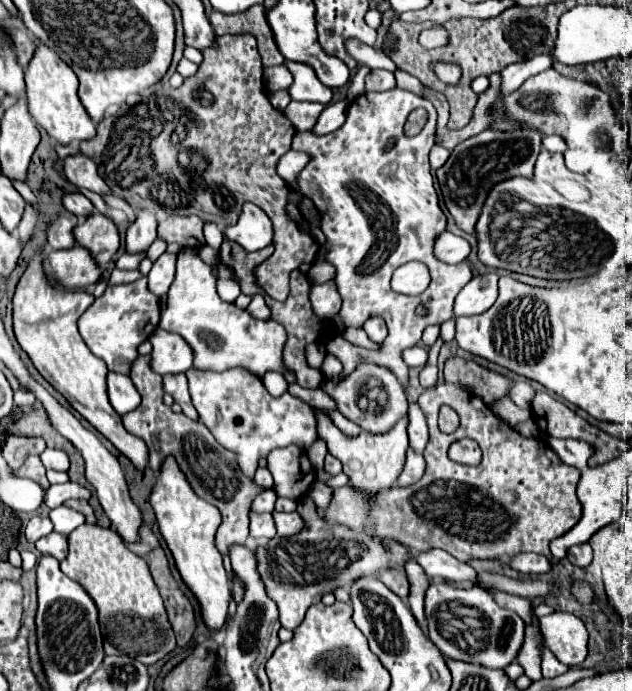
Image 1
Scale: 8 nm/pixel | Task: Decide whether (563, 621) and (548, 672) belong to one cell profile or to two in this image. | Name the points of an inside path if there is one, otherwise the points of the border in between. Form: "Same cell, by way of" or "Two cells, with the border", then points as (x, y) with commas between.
Two cells, with the border (542, 646), (549, 649), (550, 653), (553, 653), (559, 662), (569, 667)

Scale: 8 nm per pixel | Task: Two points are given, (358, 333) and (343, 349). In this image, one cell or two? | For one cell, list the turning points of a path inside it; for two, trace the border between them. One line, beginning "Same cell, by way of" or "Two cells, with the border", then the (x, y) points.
Two cells, with the border (340, 333), (348, 342), (368, 350), (379, 350), (381, 344)

